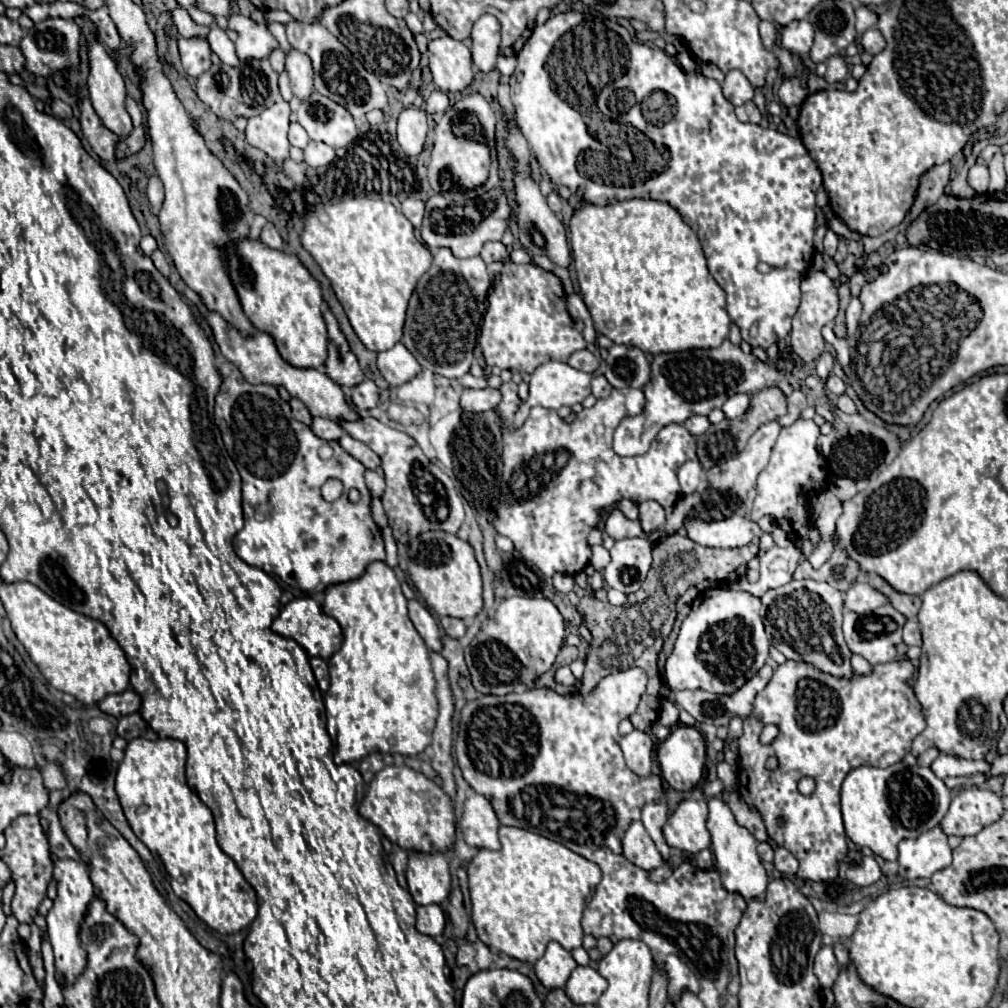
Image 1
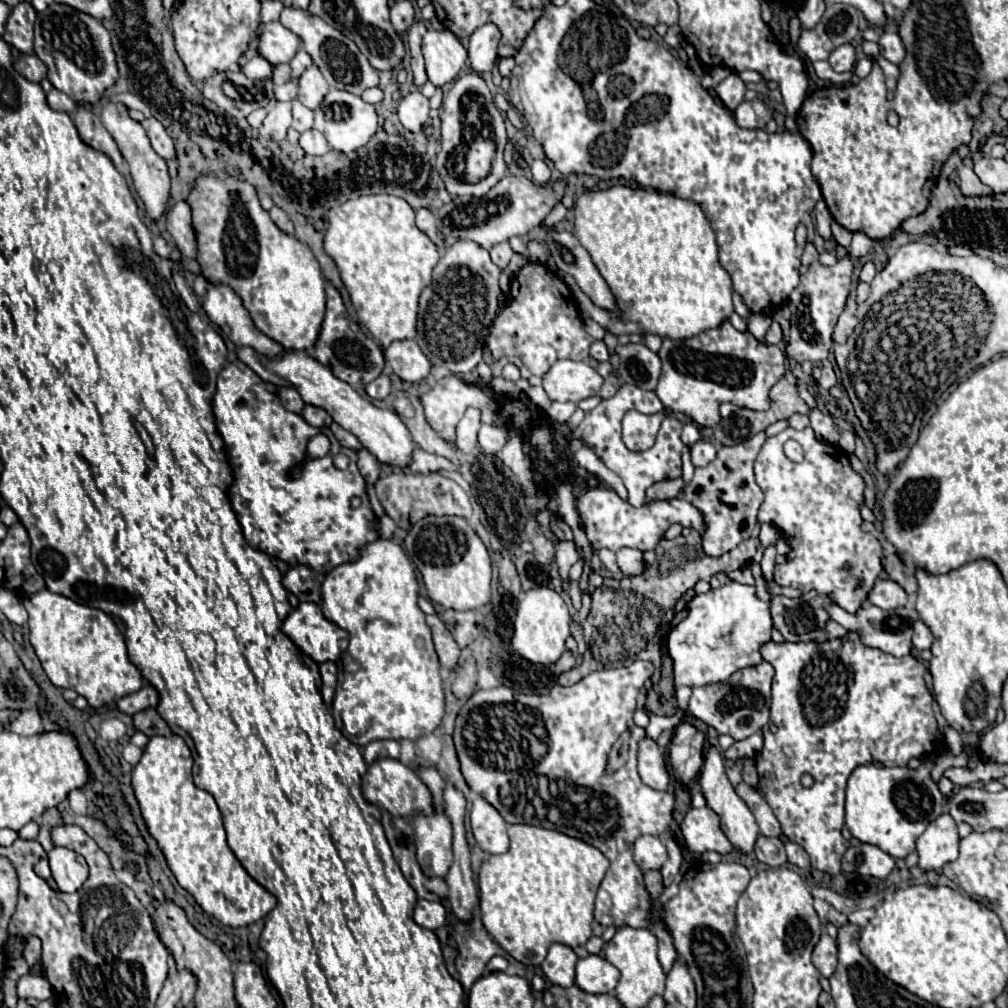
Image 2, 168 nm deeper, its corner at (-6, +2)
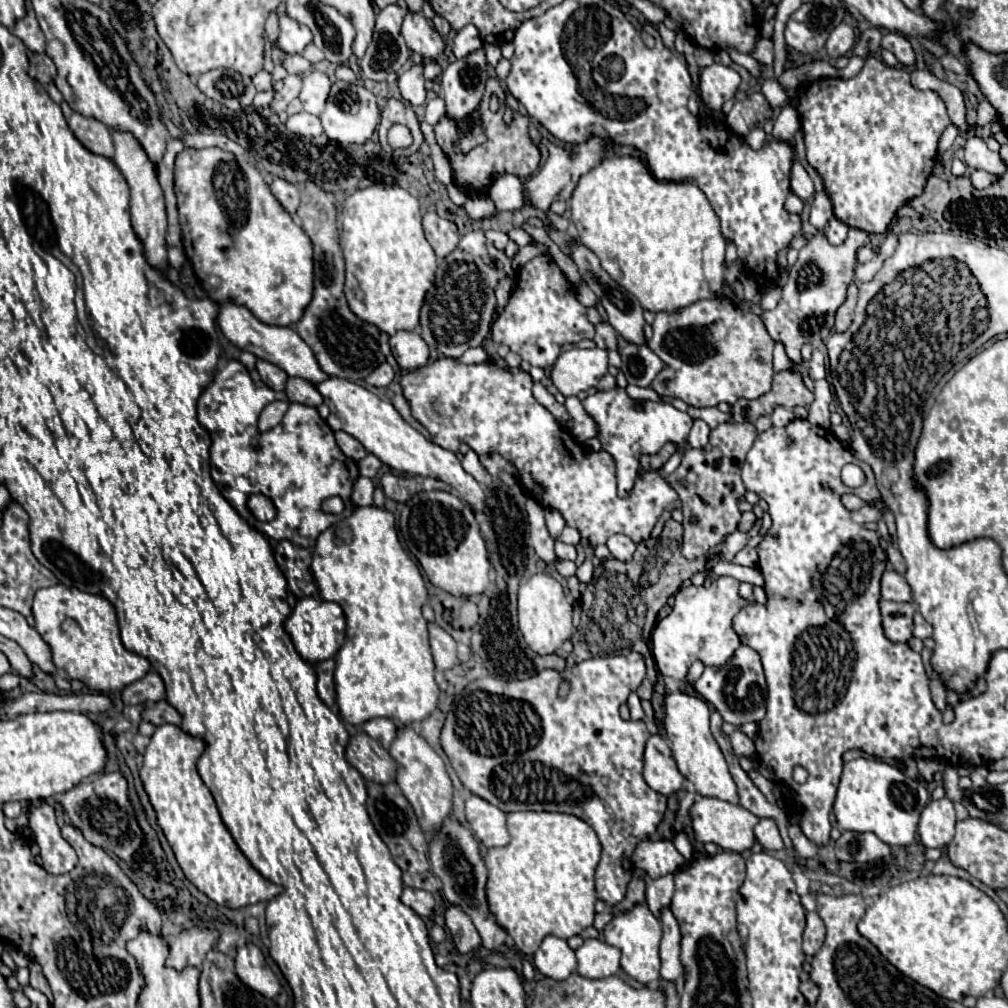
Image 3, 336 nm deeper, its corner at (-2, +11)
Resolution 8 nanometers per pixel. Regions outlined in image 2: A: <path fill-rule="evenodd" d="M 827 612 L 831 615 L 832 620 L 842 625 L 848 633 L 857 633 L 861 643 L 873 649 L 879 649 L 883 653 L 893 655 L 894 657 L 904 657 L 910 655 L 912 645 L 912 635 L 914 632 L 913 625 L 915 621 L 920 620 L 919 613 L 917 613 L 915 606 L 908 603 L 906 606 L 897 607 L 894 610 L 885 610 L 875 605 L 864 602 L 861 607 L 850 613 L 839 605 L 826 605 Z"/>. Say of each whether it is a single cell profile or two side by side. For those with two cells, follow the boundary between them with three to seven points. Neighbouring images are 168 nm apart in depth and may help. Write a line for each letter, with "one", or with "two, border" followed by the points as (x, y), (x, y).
A: one

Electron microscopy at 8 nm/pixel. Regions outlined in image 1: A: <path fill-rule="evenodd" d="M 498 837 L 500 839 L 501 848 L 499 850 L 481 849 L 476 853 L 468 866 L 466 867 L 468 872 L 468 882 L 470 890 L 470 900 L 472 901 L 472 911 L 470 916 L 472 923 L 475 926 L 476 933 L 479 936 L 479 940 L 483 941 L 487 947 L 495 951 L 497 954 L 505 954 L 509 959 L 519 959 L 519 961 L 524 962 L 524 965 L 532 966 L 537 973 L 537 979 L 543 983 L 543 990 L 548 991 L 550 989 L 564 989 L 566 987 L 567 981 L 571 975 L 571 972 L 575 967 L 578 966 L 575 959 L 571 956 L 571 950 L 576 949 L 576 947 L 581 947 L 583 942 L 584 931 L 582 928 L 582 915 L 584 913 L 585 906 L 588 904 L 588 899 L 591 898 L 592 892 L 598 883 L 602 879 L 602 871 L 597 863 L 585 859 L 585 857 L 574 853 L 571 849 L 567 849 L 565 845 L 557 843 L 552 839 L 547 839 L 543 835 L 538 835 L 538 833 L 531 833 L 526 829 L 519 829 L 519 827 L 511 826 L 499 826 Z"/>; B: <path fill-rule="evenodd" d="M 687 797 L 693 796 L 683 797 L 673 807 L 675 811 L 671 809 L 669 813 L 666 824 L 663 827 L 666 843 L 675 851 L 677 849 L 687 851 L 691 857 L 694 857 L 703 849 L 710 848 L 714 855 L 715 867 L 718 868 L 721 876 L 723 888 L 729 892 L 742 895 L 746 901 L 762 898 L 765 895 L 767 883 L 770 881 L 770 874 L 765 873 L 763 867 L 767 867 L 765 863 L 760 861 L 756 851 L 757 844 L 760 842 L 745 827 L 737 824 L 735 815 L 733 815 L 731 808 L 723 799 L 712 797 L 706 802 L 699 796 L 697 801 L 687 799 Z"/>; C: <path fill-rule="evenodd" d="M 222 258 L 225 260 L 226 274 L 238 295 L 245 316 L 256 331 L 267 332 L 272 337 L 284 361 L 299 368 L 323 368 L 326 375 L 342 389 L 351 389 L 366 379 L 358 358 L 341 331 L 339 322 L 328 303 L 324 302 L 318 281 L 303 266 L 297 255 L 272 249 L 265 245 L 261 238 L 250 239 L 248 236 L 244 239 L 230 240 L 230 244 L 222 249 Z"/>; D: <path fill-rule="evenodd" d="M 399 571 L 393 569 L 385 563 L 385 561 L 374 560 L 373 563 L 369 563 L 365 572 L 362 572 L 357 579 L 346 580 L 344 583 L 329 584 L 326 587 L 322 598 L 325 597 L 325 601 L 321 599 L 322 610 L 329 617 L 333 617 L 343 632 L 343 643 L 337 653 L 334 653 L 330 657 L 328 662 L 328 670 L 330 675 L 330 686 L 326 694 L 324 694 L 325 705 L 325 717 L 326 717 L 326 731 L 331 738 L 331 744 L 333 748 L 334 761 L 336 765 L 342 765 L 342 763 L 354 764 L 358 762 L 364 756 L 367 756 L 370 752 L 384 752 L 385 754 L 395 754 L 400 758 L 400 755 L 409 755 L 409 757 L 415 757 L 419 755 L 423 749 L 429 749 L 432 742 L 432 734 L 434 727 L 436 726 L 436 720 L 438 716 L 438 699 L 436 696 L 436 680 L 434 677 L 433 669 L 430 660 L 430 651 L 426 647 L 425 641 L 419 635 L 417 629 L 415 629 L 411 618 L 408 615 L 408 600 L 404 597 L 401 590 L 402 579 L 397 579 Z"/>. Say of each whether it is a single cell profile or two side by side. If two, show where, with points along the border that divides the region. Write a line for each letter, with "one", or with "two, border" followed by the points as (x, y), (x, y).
A: two, border (569, 952), (556, 940), (552, 940), (546, 946), (542, 955), (531, 965)
B: two, border (706, 802), (707, 817), (705, 825), (710, 835), (710, 847)
C: two, border (323, 301), (321, 303), (321, 314), (327, 334), (323, 367)
D: one

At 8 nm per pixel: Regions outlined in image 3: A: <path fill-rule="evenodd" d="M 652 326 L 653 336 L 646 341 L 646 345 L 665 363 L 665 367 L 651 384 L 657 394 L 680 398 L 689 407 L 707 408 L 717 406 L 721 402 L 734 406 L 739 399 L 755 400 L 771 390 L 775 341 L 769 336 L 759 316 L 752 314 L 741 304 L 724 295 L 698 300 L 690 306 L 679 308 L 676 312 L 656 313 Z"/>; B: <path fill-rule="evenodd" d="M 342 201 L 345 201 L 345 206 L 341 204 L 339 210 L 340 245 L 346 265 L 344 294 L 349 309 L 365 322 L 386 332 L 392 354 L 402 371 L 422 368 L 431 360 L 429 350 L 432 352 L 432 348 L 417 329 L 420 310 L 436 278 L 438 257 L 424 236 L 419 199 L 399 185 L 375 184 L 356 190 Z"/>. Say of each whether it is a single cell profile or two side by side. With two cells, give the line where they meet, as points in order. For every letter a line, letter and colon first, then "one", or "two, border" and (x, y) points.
A: one
B: two, border (416, 330), (400, 330), (389, 337)

